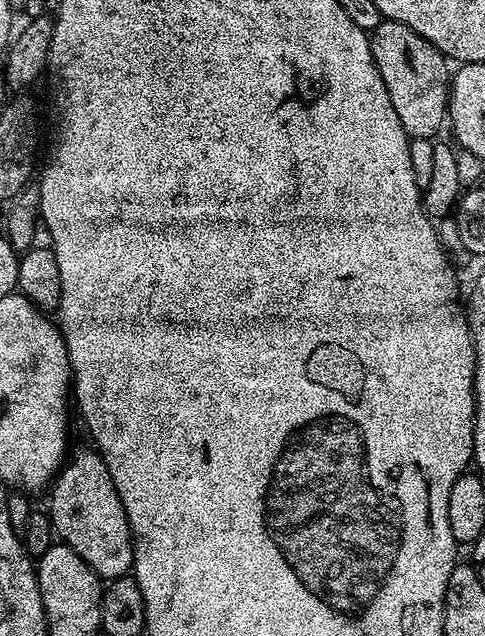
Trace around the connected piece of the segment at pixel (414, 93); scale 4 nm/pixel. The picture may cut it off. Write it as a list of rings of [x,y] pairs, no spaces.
[[[380,22],[376,30],[370,31],[371,51],[385,80],[389,100],[393,100],[393,112],[401,120],[408,138],[434,139],[439,129],[444,129],[447,117],[447,100],[449,97],[448,59],[425,36],[417,36],[413,28],[400,22]]]

